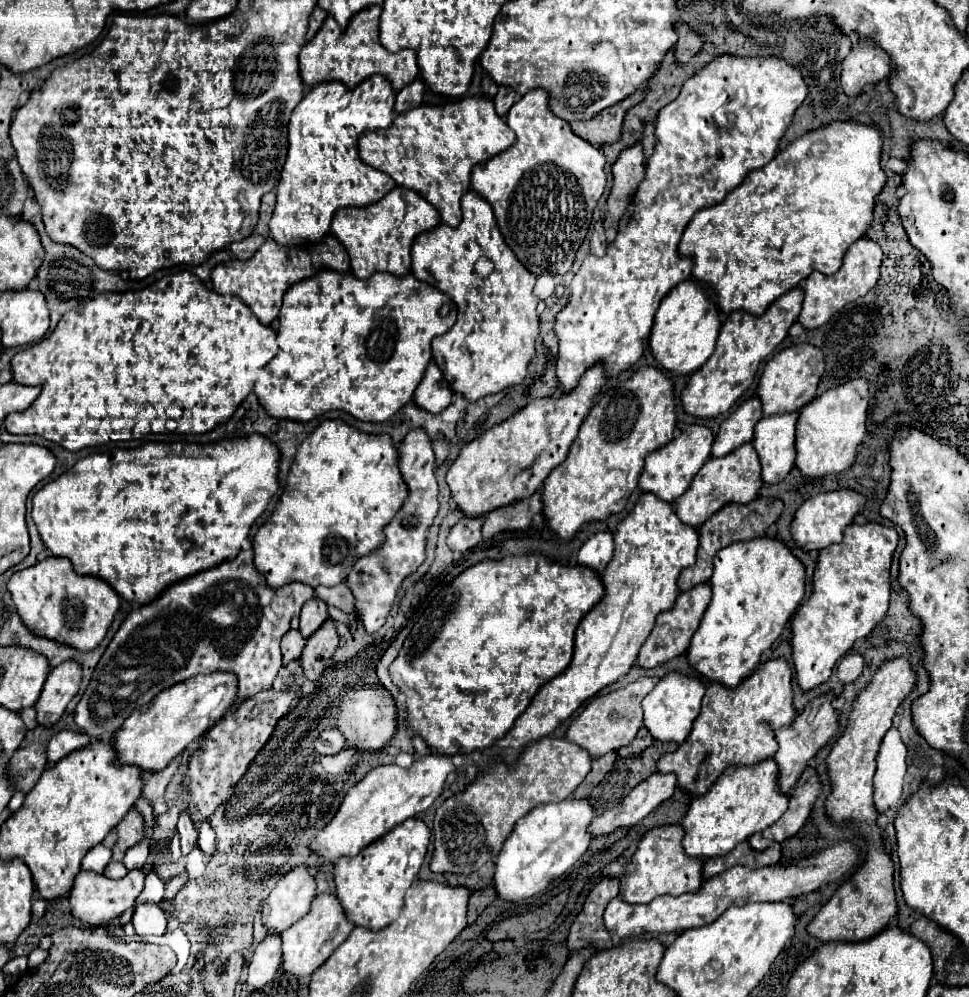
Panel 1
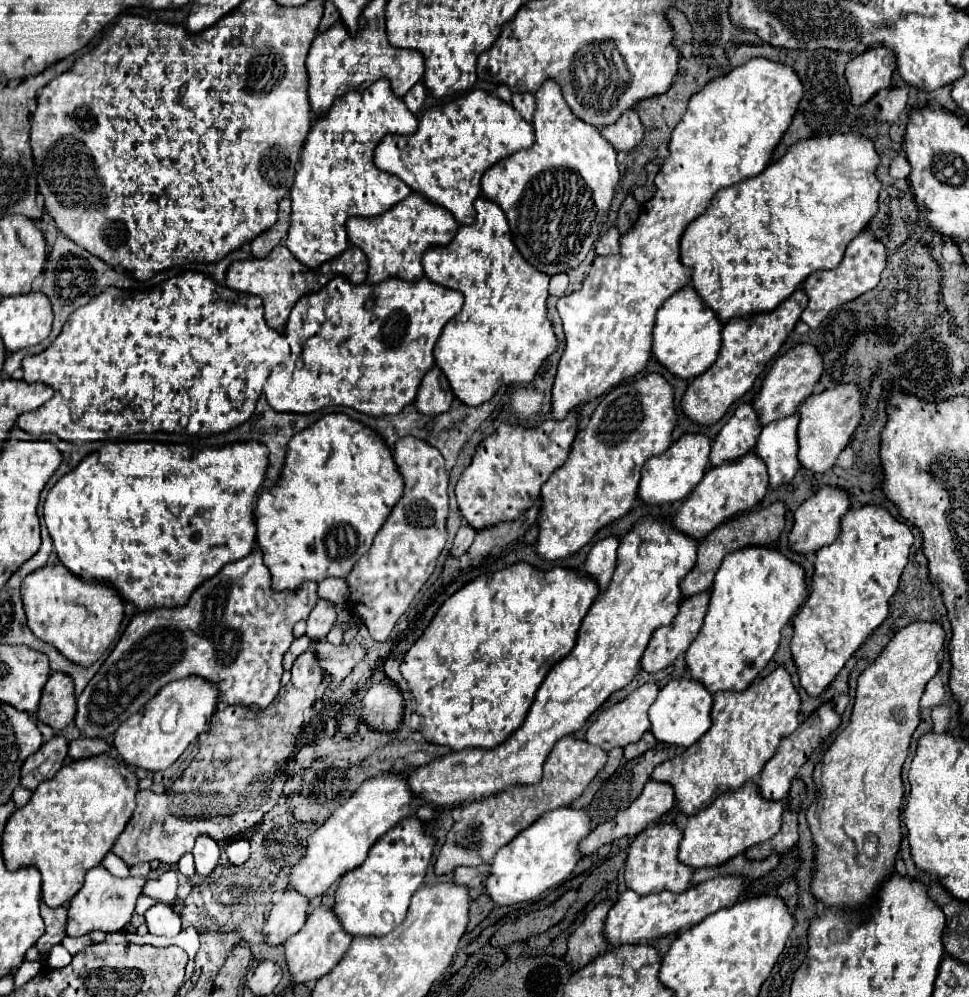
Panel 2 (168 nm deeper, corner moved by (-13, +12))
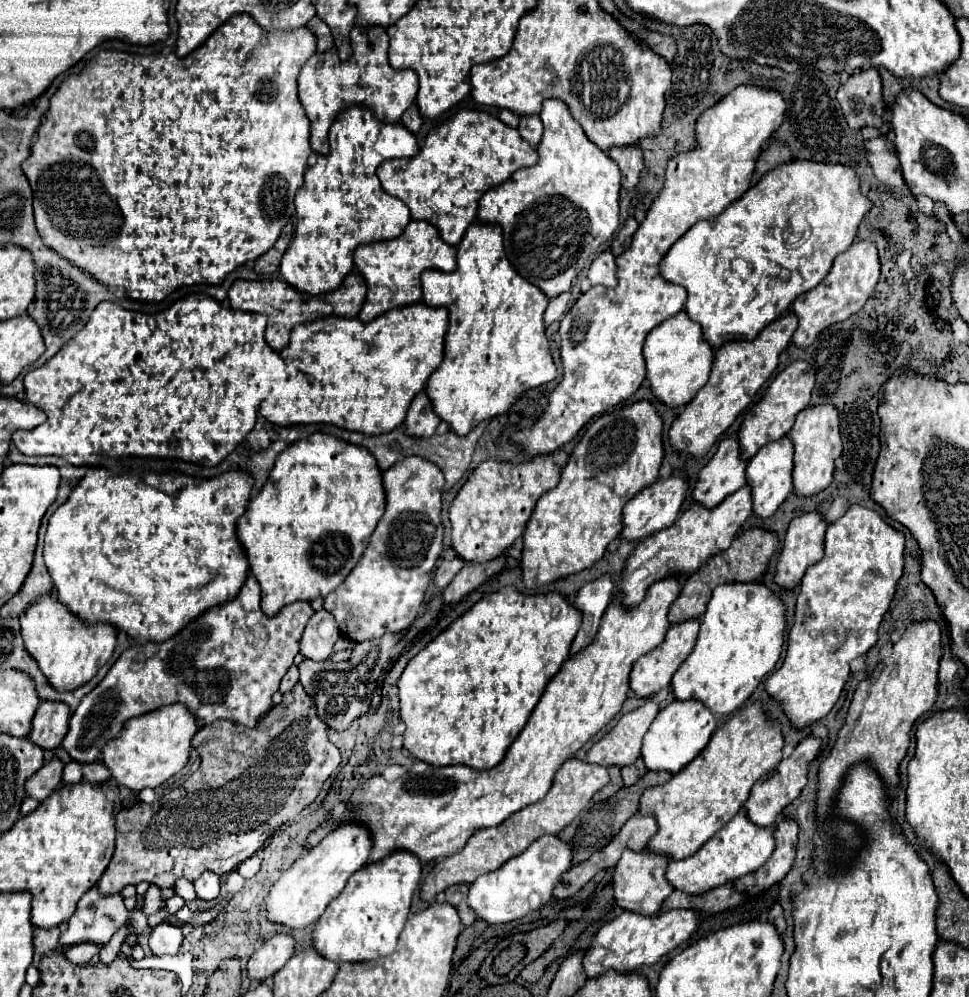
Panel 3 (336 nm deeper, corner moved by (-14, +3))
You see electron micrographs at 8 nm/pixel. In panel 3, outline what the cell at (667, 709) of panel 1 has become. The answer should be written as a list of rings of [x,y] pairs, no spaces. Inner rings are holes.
[[[672,701],[668,707],[658,711],[656,719],[652,721],[644,737],[642,757],[646,767],[650,771],[678,773],[706,747],[714,729],[716,729],[716,719],[710,713],[710,709],[700,705],[700,701]]]

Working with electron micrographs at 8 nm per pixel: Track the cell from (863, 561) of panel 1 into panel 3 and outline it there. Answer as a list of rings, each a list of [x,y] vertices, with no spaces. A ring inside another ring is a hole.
[[[852,505],[844,517],[834,521],[826,531],[826,551],[824,557],[806,569],[800,581],[796,599],[796,619],[788,635],[786,659],[778,671],[774,671],[766,681],[766,691],[782,701],[786,715],[792,723],[802,729],[824,715],[836,705],[844,683],[850,675],[850,661],[868,653],[868,649],[878,639],[878,627],[896,591],[896,583],[904,573],[904,533],[892,529],[882,517],[862,505]]]

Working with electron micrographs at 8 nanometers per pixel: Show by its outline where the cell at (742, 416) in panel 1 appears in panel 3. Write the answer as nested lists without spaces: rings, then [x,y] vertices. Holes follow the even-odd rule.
[[[730,435],[718,443],[716,455],[698,473],[698,483],[692,491],[694,501],[714,507],[730,493],[746,485],[746,465],[738,437]]]

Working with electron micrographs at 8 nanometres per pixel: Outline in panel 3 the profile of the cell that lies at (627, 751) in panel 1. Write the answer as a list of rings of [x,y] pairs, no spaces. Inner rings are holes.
[[[640,757],[636,763],[622,767],[622,779],[624,779],[624,785],[634,785],[644,773],[646,773],[646,765],[644,765],[644,759]]]

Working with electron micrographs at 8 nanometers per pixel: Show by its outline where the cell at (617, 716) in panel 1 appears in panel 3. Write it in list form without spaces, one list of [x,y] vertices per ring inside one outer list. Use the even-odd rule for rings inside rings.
[[[650,701],[638,709],[624,713],[614,725],[614,729],[590,747],[586,761],[604,767],[632,765],[640,757],[644,733],[648,731],[658,709],[658,703]]]

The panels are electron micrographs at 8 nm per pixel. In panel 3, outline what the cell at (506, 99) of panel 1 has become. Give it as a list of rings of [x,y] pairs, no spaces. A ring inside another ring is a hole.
[[[538,115],[536,117],[520,117],[518,131],[528,143],[538,145],[538,141],[542,139],[542,121],[540,121],[540,117]]]

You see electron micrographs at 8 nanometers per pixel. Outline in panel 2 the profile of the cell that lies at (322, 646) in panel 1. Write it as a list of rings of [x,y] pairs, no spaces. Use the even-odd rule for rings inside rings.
[[[309,648],[295,660],[291,680],[279,690],[275,704],[265,710],[217,706],[209,732],[199,736],[199,754],[173,786],[163,794],[137,792],[135,812],[111,852],[127,866],[151,860],[175,866],[203,834],[221,844],[255,828],[267,812],[265,794],[271,790],[271,780],[281,776],[293,760],[295,740],[307,722],[307,710],[315,704],[315,690],[321,680],[323,672]]]

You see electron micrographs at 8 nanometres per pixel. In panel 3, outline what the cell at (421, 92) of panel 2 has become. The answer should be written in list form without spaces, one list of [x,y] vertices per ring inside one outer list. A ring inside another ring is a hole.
[[[410,105],[404,115],[402,115],[402,125],[406,125],[412,133],[416,133],[422,125],[422,117],[420,117],[420,111],[416,109],[416,105]]]

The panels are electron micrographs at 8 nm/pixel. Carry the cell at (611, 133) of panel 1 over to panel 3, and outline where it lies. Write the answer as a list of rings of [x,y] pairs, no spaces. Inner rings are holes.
[[[638,145],[616,147],[616,149],[608,149],[608,155],[620,167],[622,187],[626,187],[626,189],[636,187],[638,177],[640,177],[640,171],[642,171],[642,149]]]

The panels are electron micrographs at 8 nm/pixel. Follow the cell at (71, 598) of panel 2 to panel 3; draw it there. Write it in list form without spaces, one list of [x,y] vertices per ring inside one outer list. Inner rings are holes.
[[[54,595],[38,597],[26,613],[20,615],[24,647],[38,661],[38,667],[58,691],[74,691],[88,683],[114,653],[116,627],[108,623],[86,623],[80,621],[64,603]]]

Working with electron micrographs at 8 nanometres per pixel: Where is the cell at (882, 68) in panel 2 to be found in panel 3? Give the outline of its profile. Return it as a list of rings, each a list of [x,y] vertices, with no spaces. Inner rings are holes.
[[[878,69],[852,73],[848,81],[840,85],[836,97],[844,109],[848,125],[852,125],[850,129],[882,125],[886,107],[882,99],[882,79]]]

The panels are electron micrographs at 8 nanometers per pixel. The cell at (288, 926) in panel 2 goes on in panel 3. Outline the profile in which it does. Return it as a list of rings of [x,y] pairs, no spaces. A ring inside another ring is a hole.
[[[276,933],[262,941],[260,947],[250,957],[246,969],[248,977],[254,981],[264,981],[284,967],[284,963],[294,955],[294,937]]]

